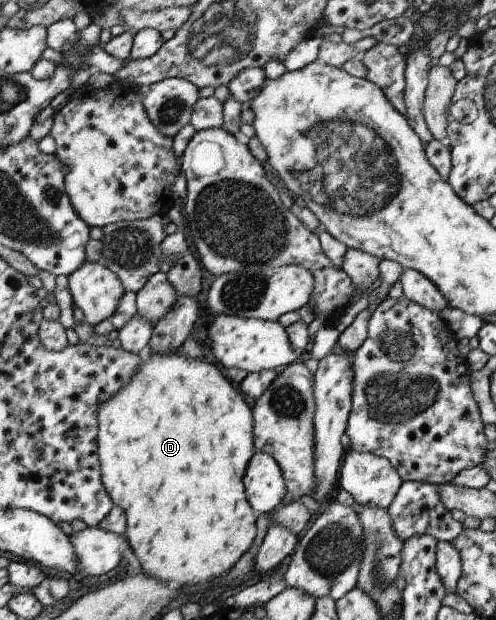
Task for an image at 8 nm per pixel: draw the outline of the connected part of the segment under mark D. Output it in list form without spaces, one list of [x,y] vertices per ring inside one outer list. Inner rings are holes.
[[[178,352],[174,354],[144,353],[146,361],[138,368],[131,382],[117,394],[107,399],[99,408],[97,448],[101,467],[101,480],[107,494],[114,504],[119,505],[126,514],[125,536],[133,549],[141,572],[151,578],[159,579],[168,585],[170,590],[190,588],[198,584],[206,584],[211,580],[220,579],[238,563],[244,553],[250,549],[256,537],[256,518],[258,514],[247,500],[245,485],[242,485],[248,462],[255,452],[253,436],[253,415],[248,399],[240,393],[237,384],[226,378],[222,371],[212,363],[203,359],[194,359]]]

